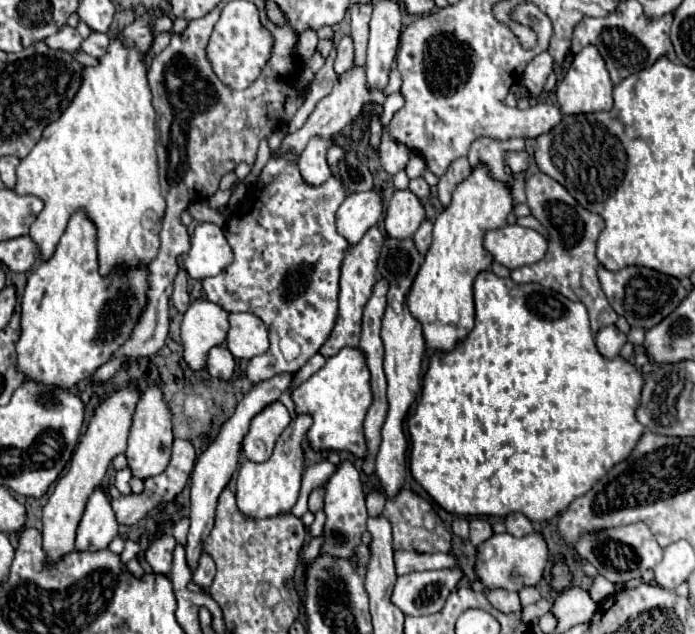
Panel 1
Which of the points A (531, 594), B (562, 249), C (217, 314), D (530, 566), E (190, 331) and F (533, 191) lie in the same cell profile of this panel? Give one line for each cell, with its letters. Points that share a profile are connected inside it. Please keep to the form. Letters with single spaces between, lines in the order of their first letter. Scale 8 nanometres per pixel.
A
B F
C E
D

